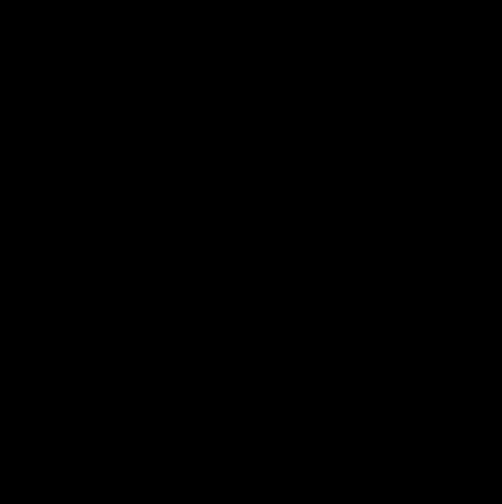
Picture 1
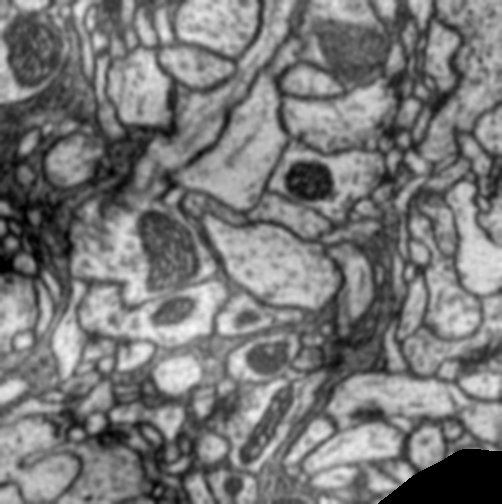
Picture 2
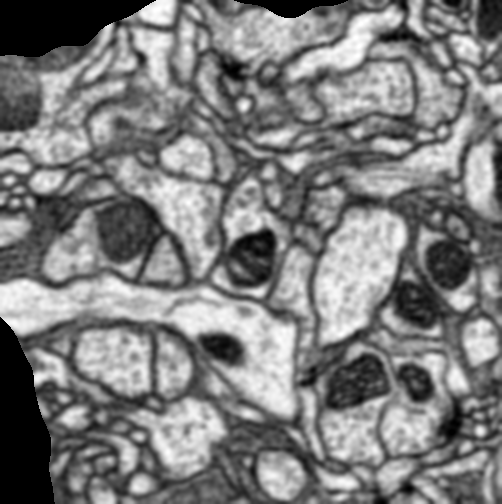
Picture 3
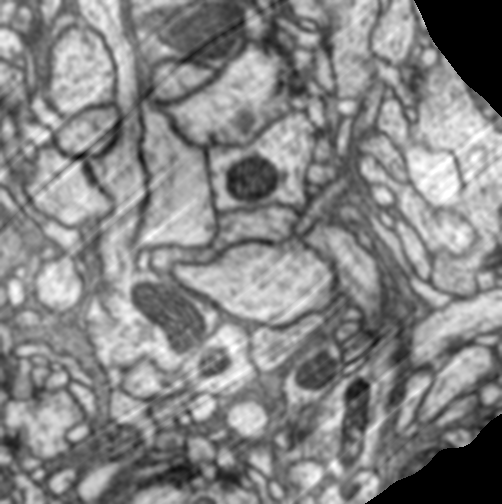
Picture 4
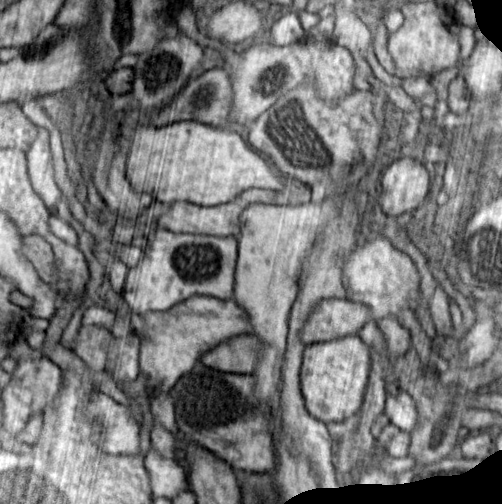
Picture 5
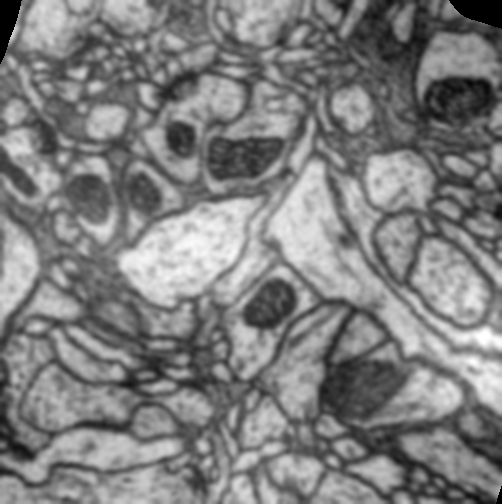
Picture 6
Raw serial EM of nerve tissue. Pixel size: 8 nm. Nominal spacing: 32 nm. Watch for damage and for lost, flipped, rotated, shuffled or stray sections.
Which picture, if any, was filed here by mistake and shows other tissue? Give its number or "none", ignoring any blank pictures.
none

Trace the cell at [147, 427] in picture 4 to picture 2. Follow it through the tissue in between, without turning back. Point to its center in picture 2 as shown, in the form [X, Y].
[67, 341]

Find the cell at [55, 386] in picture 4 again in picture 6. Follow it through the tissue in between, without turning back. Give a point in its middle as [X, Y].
[296, 37]

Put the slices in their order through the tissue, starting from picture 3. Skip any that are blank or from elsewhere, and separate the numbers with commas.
3, 6, 5, 2, 4

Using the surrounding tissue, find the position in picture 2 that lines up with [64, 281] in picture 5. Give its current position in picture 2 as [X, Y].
[434, 205]

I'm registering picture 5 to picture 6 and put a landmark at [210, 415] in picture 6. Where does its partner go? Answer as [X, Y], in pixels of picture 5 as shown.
[76, 294]

